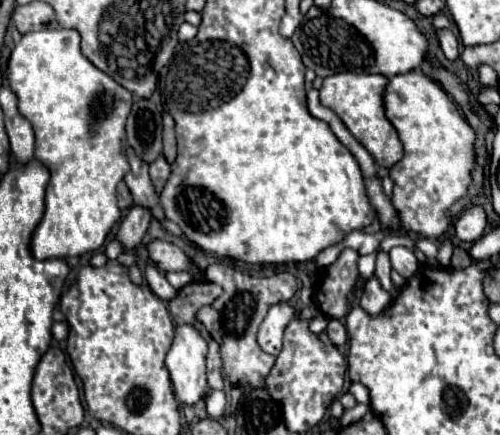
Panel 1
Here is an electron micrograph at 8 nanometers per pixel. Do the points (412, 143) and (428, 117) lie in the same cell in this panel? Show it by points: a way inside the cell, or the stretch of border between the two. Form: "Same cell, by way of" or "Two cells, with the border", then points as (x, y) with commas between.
Same cell, by way of (407, 130), (410, 121)

